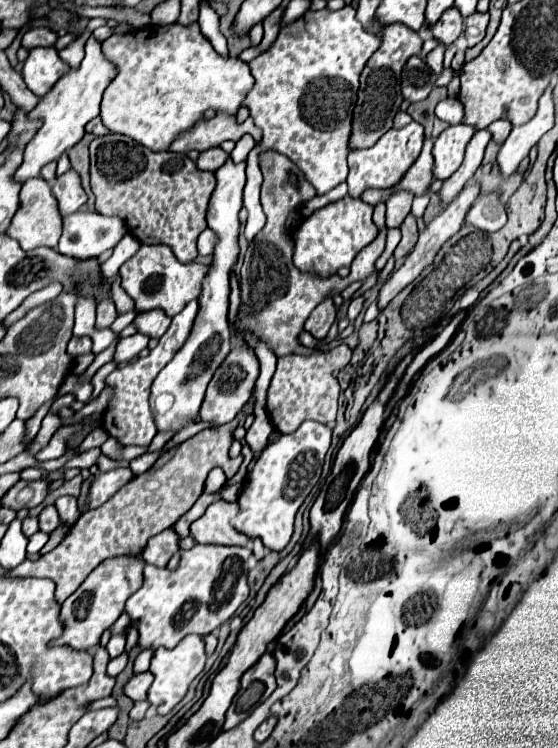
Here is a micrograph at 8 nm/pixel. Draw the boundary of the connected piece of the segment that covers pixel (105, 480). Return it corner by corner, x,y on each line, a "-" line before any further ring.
118,467
106,473
98,473
92,487
90,487
90,503
88,509
100,507
104,501
108,501
120,487
124,487
128,481
132,481
136,475
128,467

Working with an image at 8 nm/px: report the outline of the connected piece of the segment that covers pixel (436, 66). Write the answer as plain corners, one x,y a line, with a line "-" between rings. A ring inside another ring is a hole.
438,45
438,47
436,47
432,53
428,53
428,57
426,57
426,63
430,65
430,69
432,69
436,75
440,75
440,73
442,73
444,51
446,51
446,47
444,47
444,45

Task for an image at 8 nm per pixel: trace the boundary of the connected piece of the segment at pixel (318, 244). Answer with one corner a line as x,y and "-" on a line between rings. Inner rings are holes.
346,195
344,199
328,203
326,207
300,219
300,223
288,231
294,241
294,265
304,273
316,273
322,279
334,275
340,267
350,267
358,251
372,243
378,235
376,225
372,223
372,211
374,205

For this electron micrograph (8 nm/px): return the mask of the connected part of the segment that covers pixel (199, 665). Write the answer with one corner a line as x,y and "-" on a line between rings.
196,635
184,637
174,649
156,649
152,657
150,671
154,673
154,683
148,691
148,701
158,709
160,715
166,715
174,709
176,703
186,695
188,685
194,681
194,677
204,669
206,663
206,651
204,651
204,639

